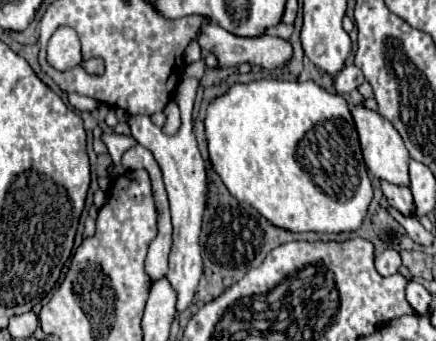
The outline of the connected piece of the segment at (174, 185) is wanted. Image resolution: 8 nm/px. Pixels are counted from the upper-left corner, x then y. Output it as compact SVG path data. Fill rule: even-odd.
M186 77L180 81L178 89L178 107L182 113L182 127L174 137L168 137L162 133L152 123L150 116L147 115L130 115L128 125L132 137L148 147L158 161L162 175L164 175L164 185L168 191L170 199L170 211L172 211L172 225L174 225L174 243L170 251L170 269L166 273L168 281L178 293L178 303L176 309L184 311L196 291L198 279L202 275L202 255L200 255L200 245L198 245L198 235L200 235L200 225L202 225L202 215L206 209L206 197L208 197L208 187L206 187L206 165L204 159L198 151L196 137L192 133L192 107L194 107L194 97L200 81L196 77Z

